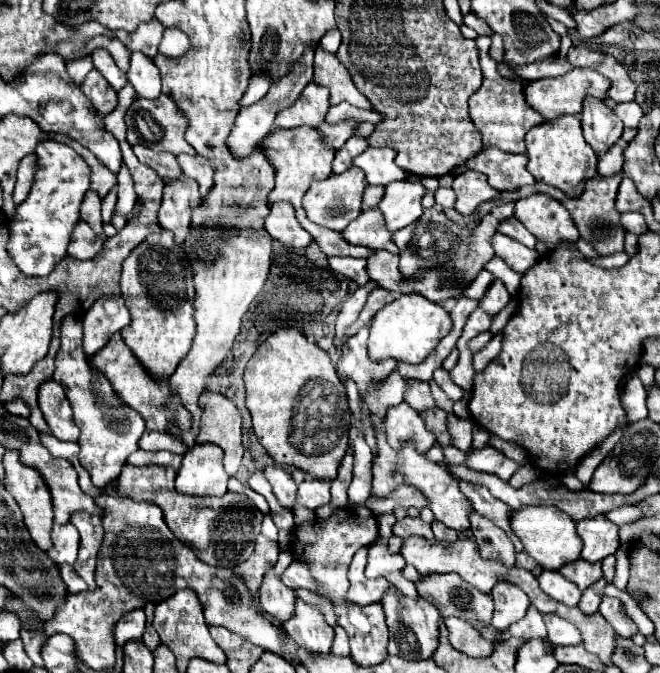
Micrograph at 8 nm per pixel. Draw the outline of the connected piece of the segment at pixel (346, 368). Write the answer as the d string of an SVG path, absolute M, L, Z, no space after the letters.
M364 326L356 336L346 340L336 364L342 376L358 384L360 392L366 392L366 388L372 382L384 380L396 368L394 360L380 360L380 362L370 360L366 340L368 340L368 326Z

